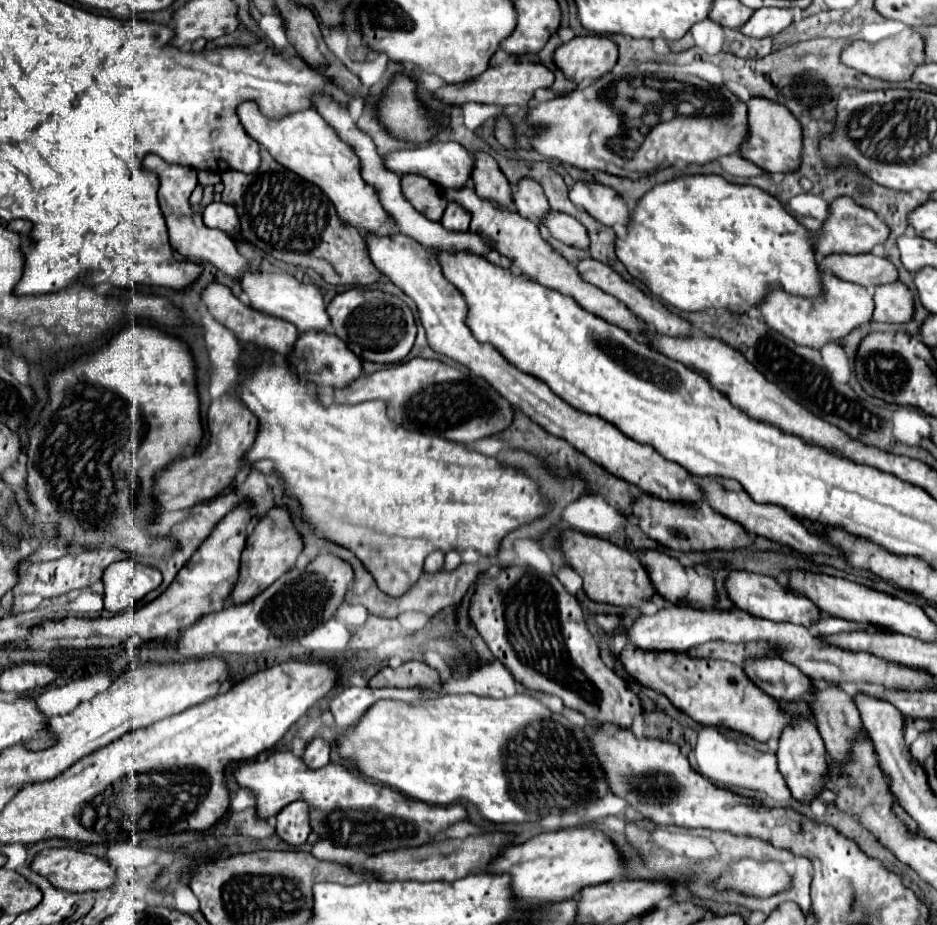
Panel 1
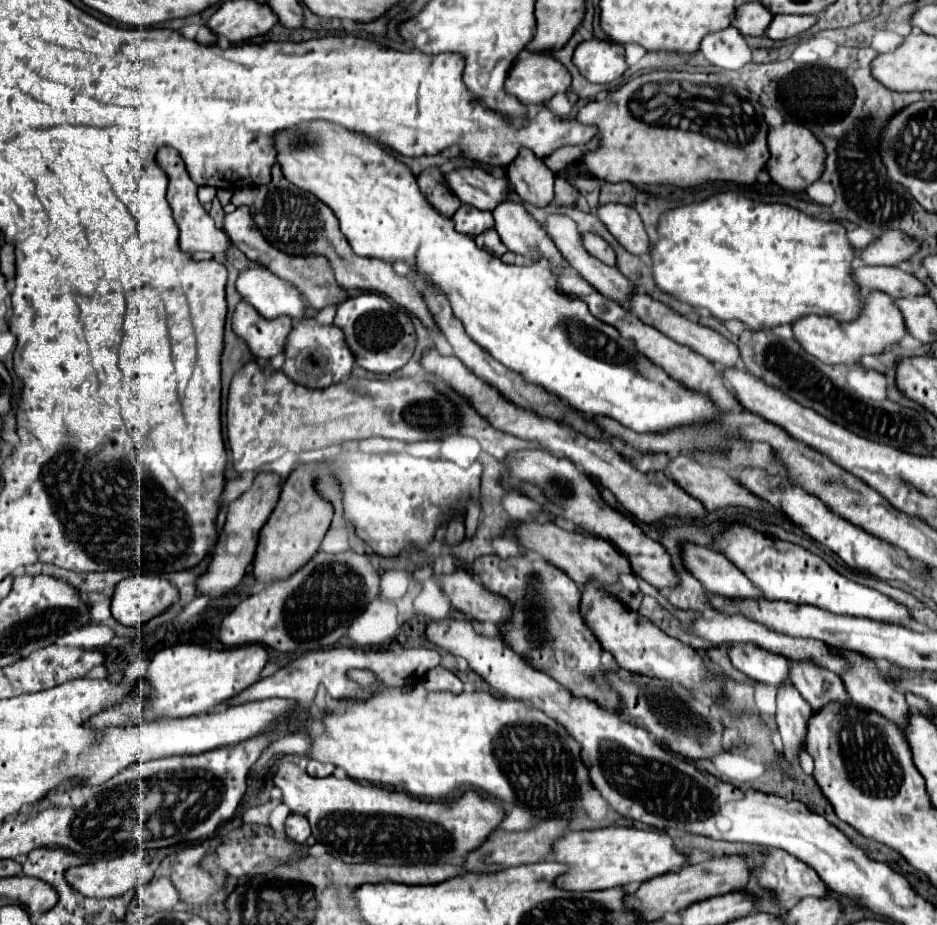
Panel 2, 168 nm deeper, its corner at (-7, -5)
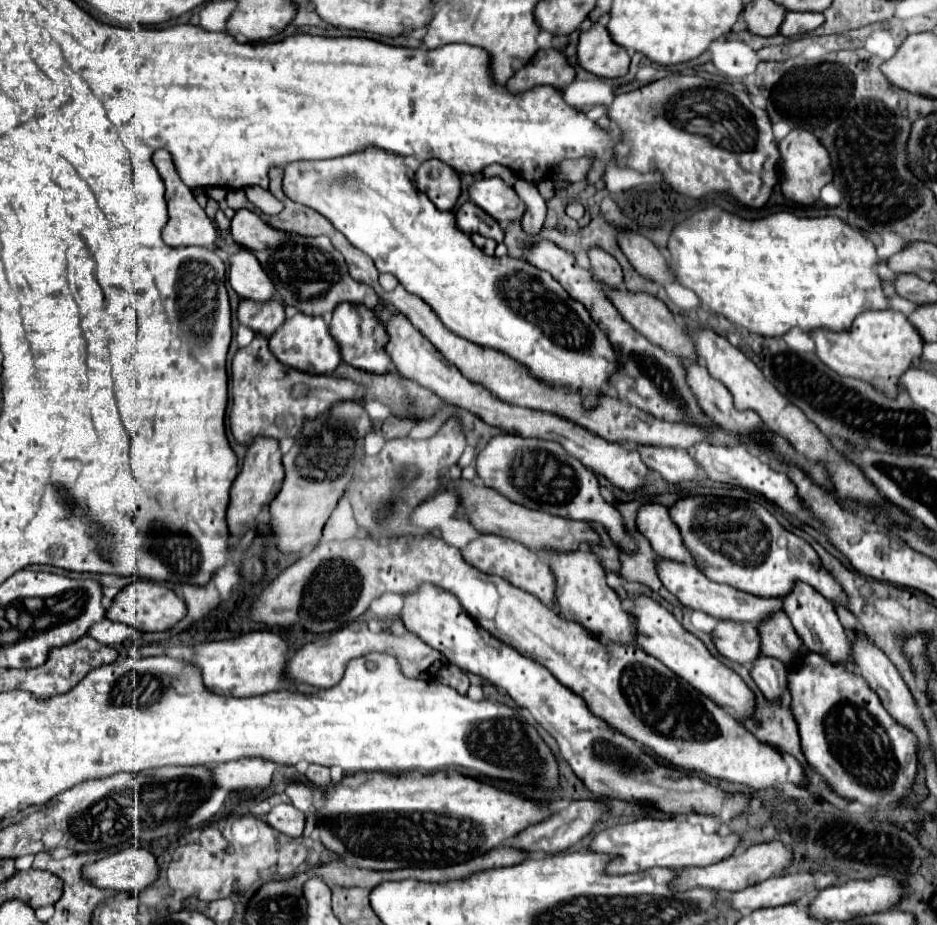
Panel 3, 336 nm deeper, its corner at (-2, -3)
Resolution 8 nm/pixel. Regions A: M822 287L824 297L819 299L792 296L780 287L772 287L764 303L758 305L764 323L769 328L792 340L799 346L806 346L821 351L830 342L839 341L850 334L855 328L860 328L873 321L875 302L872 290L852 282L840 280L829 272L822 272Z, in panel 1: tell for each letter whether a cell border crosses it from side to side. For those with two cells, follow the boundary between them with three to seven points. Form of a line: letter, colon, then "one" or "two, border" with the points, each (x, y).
A: one

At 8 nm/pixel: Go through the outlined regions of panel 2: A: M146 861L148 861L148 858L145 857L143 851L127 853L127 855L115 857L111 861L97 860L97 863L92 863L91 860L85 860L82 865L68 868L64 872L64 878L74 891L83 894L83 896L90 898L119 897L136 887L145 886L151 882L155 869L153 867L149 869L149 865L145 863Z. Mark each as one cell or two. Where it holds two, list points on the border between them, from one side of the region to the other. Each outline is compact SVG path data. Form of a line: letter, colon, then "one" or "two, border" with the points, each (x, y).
A: one

